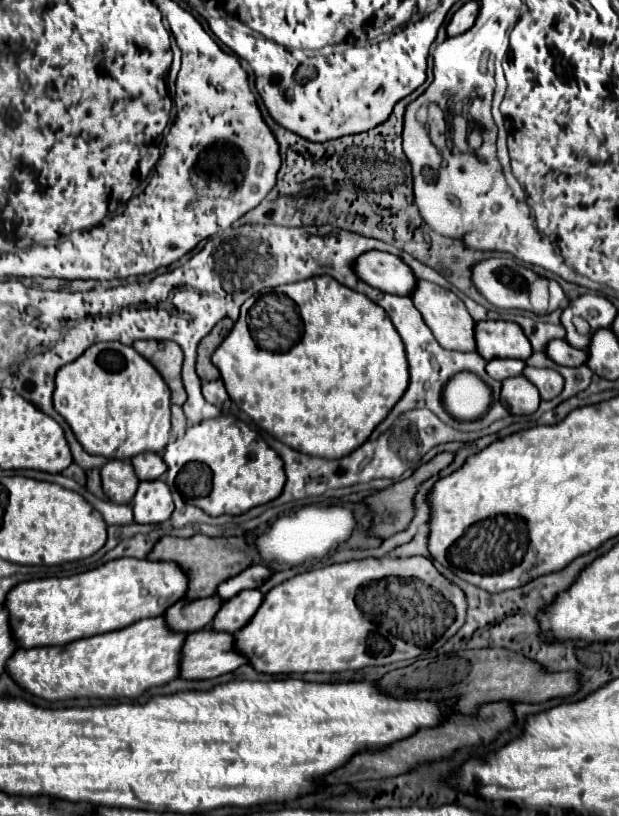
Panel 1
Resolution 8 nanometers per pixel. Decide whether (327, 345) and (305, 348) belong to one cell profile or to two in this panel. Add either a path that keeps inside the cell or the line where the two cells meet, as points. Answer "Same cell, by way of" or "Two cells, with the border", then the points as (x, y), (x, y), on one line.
Same cell, by way of (316, 348)

